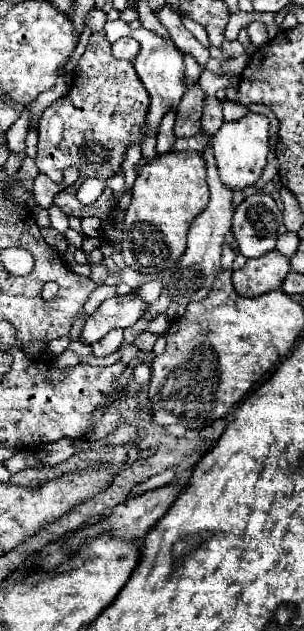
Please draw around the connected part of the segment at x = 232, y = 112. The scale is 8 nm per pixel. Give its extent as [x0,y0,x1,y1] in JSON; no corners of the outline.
[223,101,249,122]

